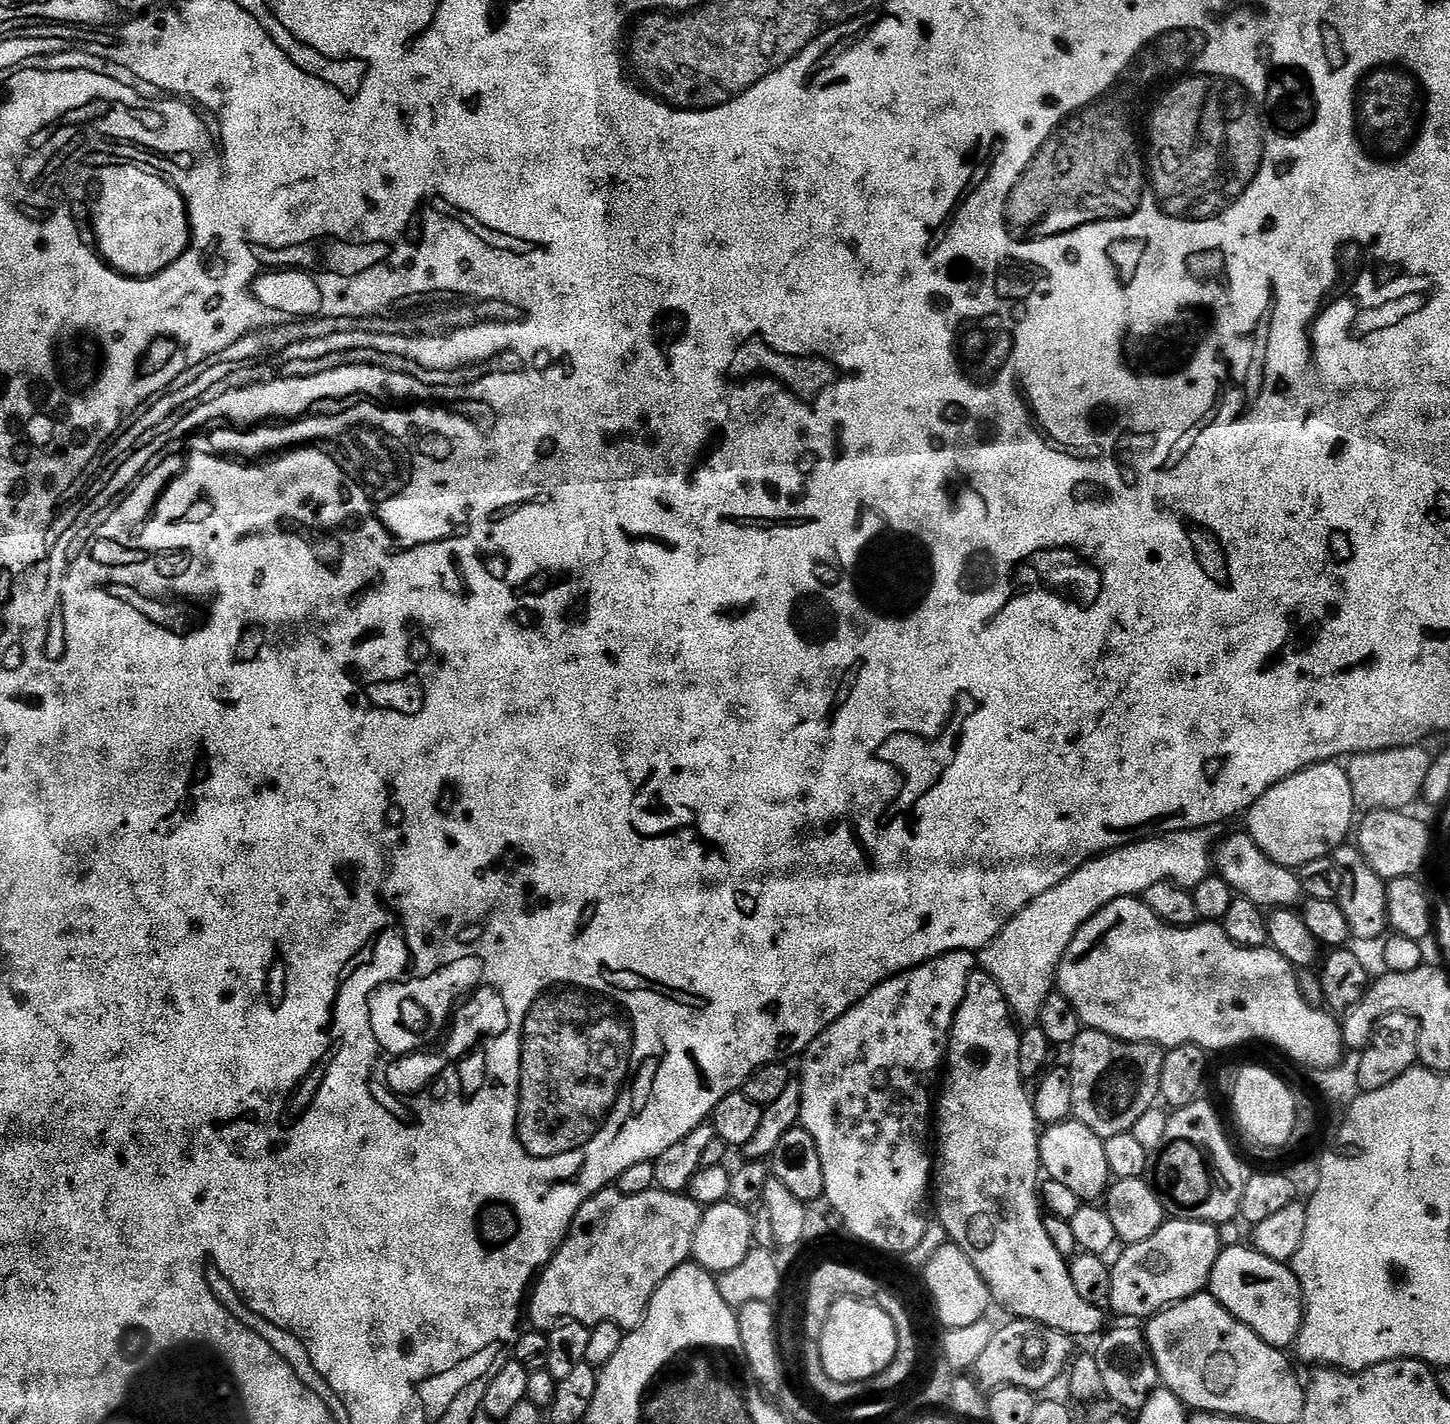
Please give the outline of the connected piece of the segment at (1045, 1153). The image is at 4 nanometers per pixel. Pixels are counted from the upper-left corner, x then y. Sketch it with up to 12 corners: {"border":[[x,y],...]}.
{"border":[[1074,1118],[1040,1133],[1043,1175],[1082,1202],[1110,1187],[1104,1139]]}

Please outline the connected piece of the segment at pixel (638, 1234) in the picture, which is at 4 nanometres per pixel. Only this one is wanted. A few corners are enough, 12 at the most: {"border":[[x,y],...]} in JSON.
{"border":[[591,1196],[526,1304],[536,1330],[637,1328],[704,1208]]}

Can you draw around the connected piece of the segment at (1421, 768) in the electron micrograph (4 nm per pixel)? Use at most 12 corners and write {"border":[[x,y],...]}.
{"border":[[1415,744],[1351,757],[1357,809],[1421,799],[1431,751]]}

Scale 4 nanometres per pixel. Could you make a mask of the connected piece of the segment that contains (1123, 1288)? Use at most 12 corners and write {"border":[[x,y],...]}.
{"border":[[1165,1219],[1111,1265],[1108,1304],[1147,1321],[1209,1287],[1215,1224]]}

